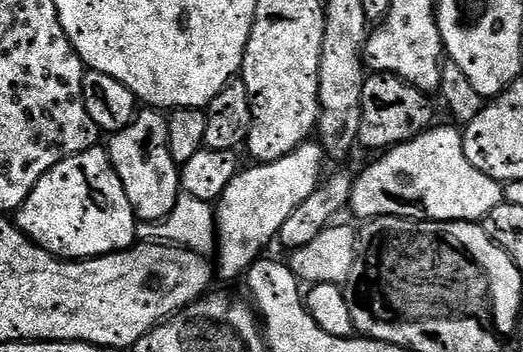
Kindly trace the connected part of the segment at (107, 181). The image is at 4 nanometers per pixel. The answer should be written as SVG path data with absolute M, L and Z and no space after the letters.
M91 146L75 156L66 156L55 168L36 182L16 213L18 229L33 244L48 250L53 256L64 260L91 260L93 256L107 256L113 252L123 252L136 243L136 217L124 194L124 186L110 161L109 151L102 146Z

